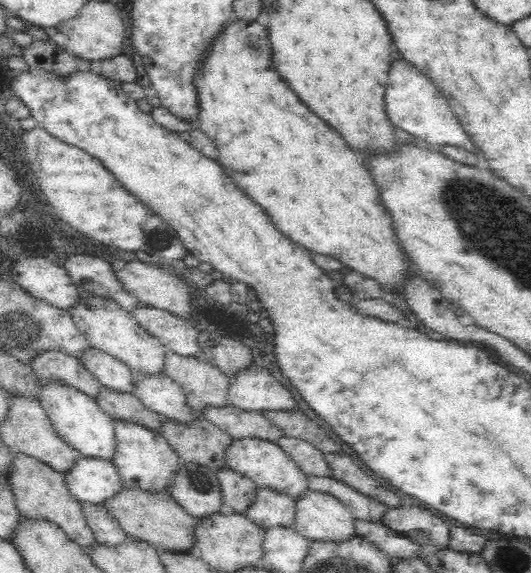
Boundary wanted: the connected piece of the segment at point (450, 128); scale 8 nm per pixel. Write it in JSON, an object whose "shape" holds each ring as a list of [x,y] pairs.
{"shape":[[[396,59],[396,62],[392,64],[390,68],[390,74],[388,74],[390,80],[388,80],[388,86],[386,86],[386,94],[384,94],[384,108],[387,112],[389,121],[398,126],[400,129],[404,129],[408,134],[411,134],[421,142],[427,141],[432,145],[456,145],[457,147],[464,148],[469,152],[479,154],[481,163],[479,165],[482,169],[489,169],[489,165],[484,160],[480,150],[476,149],[476,146],[470,141],[470,137],[463,129],[463,126],[459,123],[459,120],[454,115],[452,107],[448,104],[448,99],[436,98],[438,96],[438,88],[430,79],[418,70],[413,64],[410,64],[406,59]]]}

